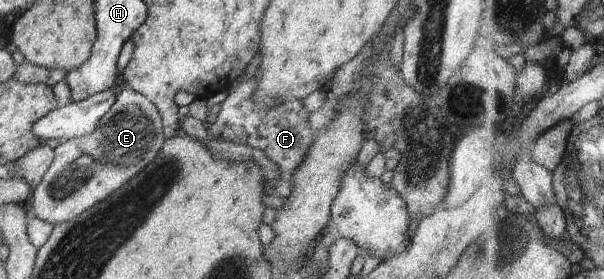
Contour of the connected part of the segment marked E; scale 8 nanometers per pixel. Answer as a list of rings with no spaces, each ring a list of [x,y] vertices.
[[[128,87],[115,97],[112,108],[88,136],[63,141],[54,149],[50,168],[33,190],[33,216],[52,226],[68,222],[104,202],[154,161],[165,140],[158,110],[144,94]]]

